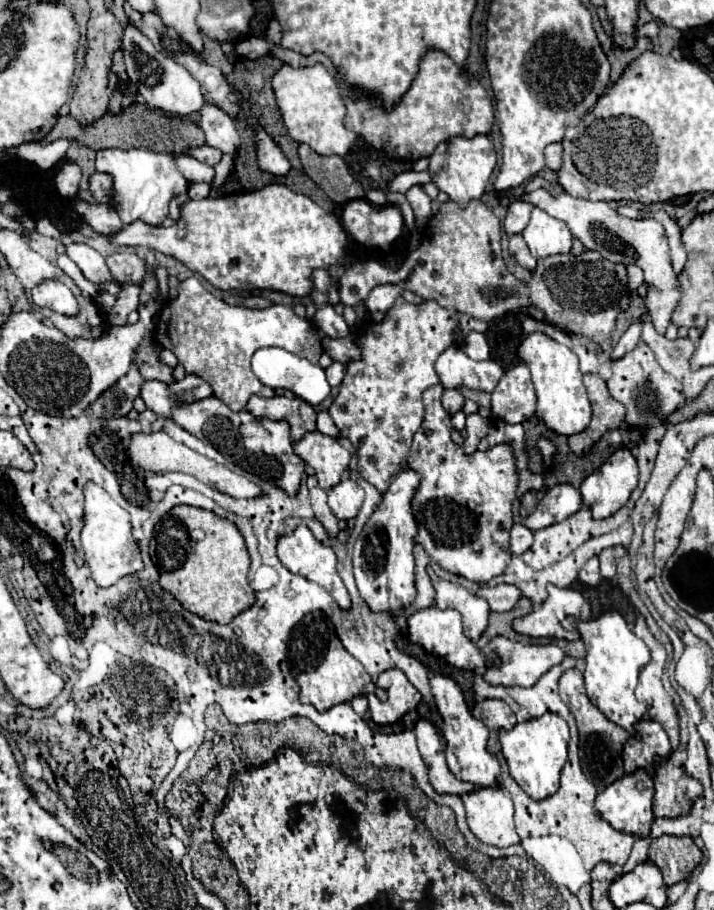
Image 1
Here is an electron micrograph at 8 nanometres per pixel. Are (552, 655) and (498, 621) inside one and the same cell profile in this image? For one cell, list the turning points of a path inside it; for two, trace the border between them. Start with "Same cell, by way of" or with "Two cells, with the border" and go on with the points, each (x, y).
Two cells, with the border (523, 644), (550, 644)

